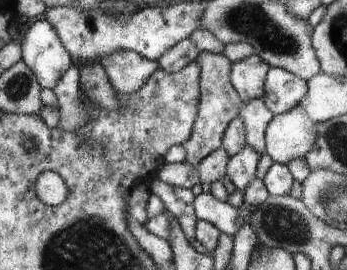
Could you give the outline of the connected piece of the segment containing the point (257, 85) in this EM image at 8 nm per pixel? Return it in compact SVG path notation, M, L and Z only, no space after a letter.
M256 54L248 59L232 63L230 83L237 91L242 104L265 95L265 78L269 72L270 65Z

